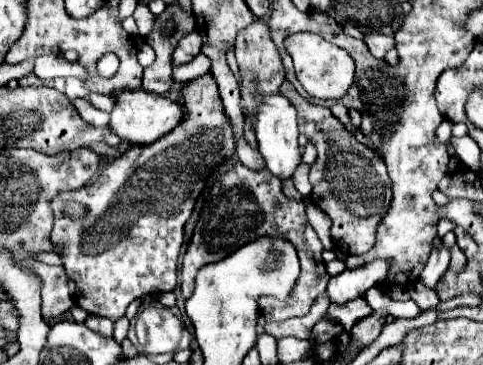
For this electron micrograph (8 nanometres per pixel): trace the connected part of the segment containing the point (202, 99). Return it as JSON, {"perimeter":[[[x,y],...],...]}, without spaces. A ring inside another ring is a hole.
{"perimeter":[[[203,75],[195,81],[189,81],[181,95],[187,115],[171,133],[163,135],[151,145],[129,147],[129,151],[125,151],[119,159],[101,169],[99,177],[89,187],[59,193],[59,197],[51,201],[55,225],[49,239],[55,247],[59,247],[59,257],[63,261],[75,305],[91,315],[117,321],[125,315],[125,309],[131,301],[145,295],[157,297],[159,293],[173,291],[177,287],[177,259],[183,245],[183,225],[191,217],[195,199],[205,187],[205,181],[213,175],[215,167],[235,155],[233,131],[227,115],[223,113],[223,103],[213,75]],[[71,201],[85,207],[83,219],[71,219],[63,211],[63,207]]]}

